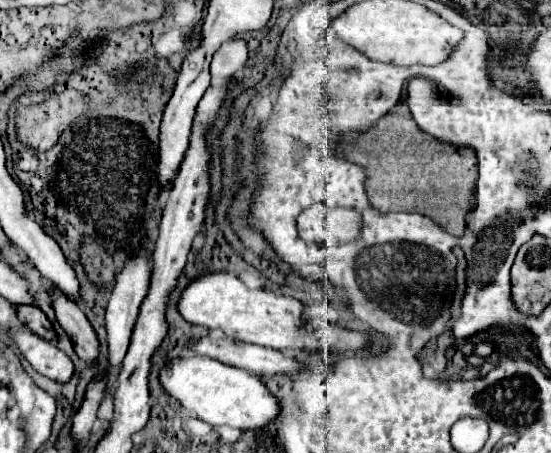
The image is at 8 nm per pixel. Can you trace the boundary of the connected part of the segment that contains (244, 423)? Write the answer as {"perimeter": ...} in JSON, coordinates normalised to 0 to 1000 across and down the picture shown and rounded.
{"perimeter":[[[372,786],[310,790],[289,817],[289,843],[296,861],[310,874],[310,883],[318,883],[354,923],[383,940],[412,936],[434,949],[459,949],[459,945],[477,945],[506,914],[503,883],[499,874],[488,870],[474,834],[437,812],[419,812],[412,804],[401,804],[387,790],[372,790]]]}

